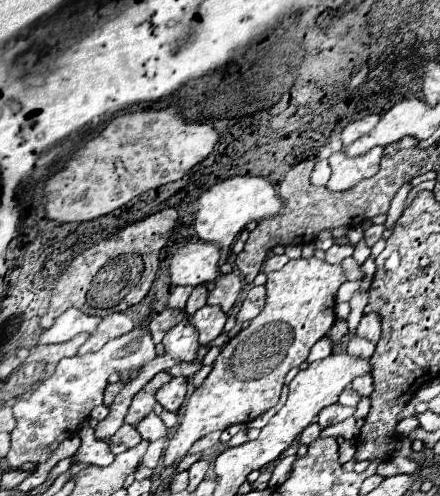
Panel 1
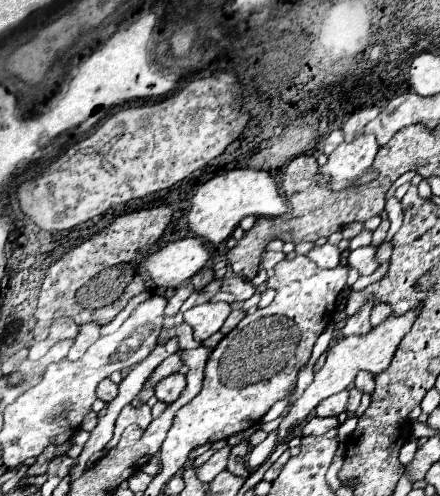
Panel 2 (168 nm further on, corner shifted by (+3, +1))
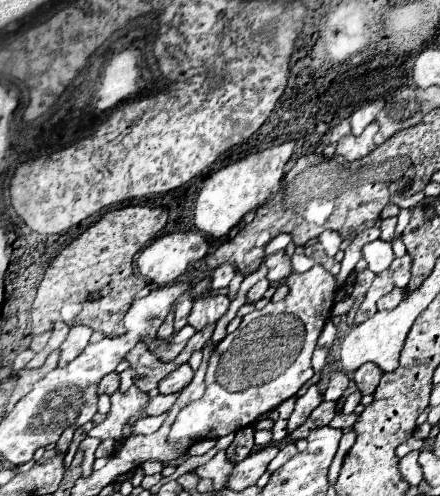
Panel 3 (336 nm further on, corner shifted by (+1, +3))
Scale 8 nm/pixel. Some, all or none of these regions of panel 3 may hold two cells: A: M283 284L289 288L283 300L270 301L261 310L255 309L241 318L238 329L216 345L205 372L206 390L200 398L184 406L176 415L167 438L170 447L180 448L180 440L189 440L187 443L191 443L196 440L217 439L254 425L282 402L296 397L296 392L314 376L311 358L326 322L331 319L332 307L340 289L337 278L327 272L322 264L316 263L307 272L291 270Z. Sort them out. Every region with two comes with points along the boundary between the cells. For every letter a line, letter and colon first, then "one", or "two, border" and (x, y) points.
A: one

